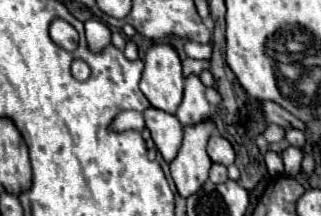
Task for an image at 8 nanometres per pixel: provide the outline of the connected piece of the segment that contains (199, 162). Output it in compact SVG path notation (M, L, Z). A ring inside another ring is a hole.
M211 118L183 128L183 144L171 164L171 178L183 198L195 194L207 180L213 162L207 156L205 146L213 130L215 124Z

